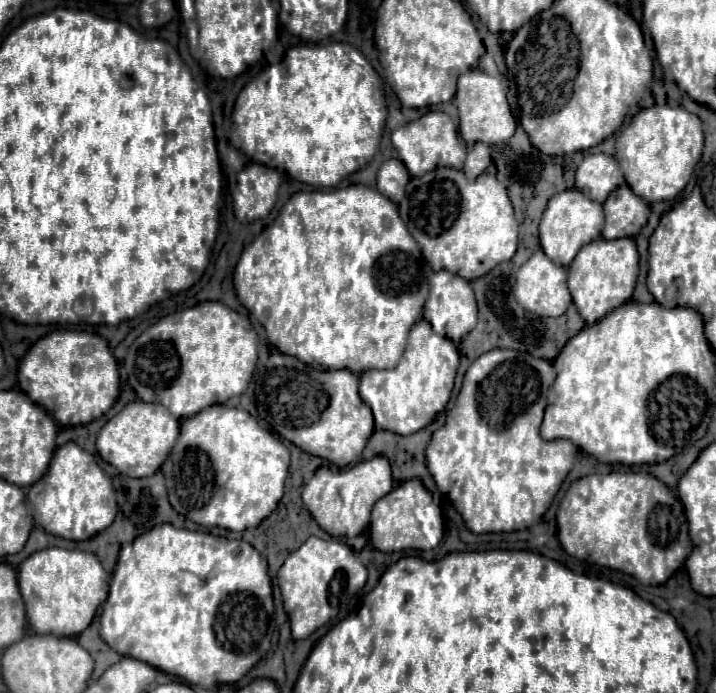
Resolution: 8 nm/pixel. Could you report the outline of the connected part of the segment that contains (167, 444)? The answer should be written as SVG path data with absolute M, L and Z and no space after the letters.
M132 401L100 429L96 449L98 455L106 463L114 465L122 475L148 477L154 475L160 469L162 461L168 457L178 437L178 429L180 429L178 419L164 405Z

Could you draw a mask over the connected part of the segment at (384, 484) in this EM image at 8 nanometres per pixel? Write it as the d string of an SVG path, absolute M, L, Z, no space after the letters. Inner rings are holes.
M374 457L368 461L360 461L348 467L336 465L322 465L316 469L312 479L304 485L302 501L306 509L312 513L316 523L330 533L332 537L356 537L360 535L370 523L370 509L378 499L390 493L394 481L390 463L386 457Z

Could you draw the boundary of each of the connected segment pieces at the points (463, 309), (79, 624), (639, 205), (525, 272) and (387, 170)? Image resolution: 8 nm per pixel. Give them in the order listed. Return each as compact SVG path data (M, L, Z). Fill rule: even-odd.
M438 271L428 279L430 285L430 295L426 299L424 305L423 318L428 319L432 323L432 329L448 339L452 339L456 345L460 343L460 339L474 329L476 325L476 299L474 299L474 291L470 287L470 283L450 271Z
M48 547L32 553L18 569L18 587L26 605L26 617L36 633L58 637L80 635L94 619L98 605L108 597L108 573L94 553Z
M620 185L604 203L606 223L602 229L604 239L636 237L648 221L650 207L644 199L632 193L628 185Z
M538 249L520 269L516 275L516 287L514 287L514 297L518 305L522 305L526 311L536 313L540 317L560 317L566 313L568 305L572 303L568 285L566 285L566 269L562 265L556 265L550 261L542 249Z
M388 159L386 163L382 163L376 179L378 179L378 191L390 201L400 203L404 197L404 189L410 179L410 173L400 159Z

